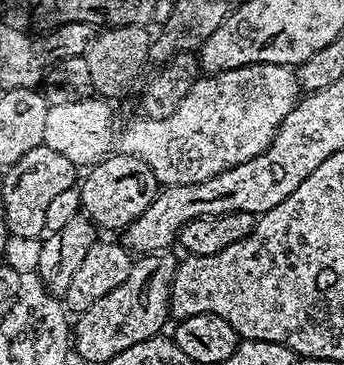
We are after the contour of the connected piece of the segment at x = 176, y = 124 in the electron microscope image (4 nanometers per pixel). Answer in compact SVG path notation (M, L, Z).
M244 65L238 69L222 69L220 73L198 76L176 113L163 119L145 117L122 129L117 126L117 117L109 106L112 104L100 96L94 95L79 103L50 105L43 139L44 145L51 147L51 151L59 151L59 155L71 159L71 163L78 167L92 167L110 154L130 153L146 161L162 186L190 185L203 183L239 163L247 163L247 159L255 159L255 155L273 142L283 119L287 119L298 100L297 75L290 66Z

